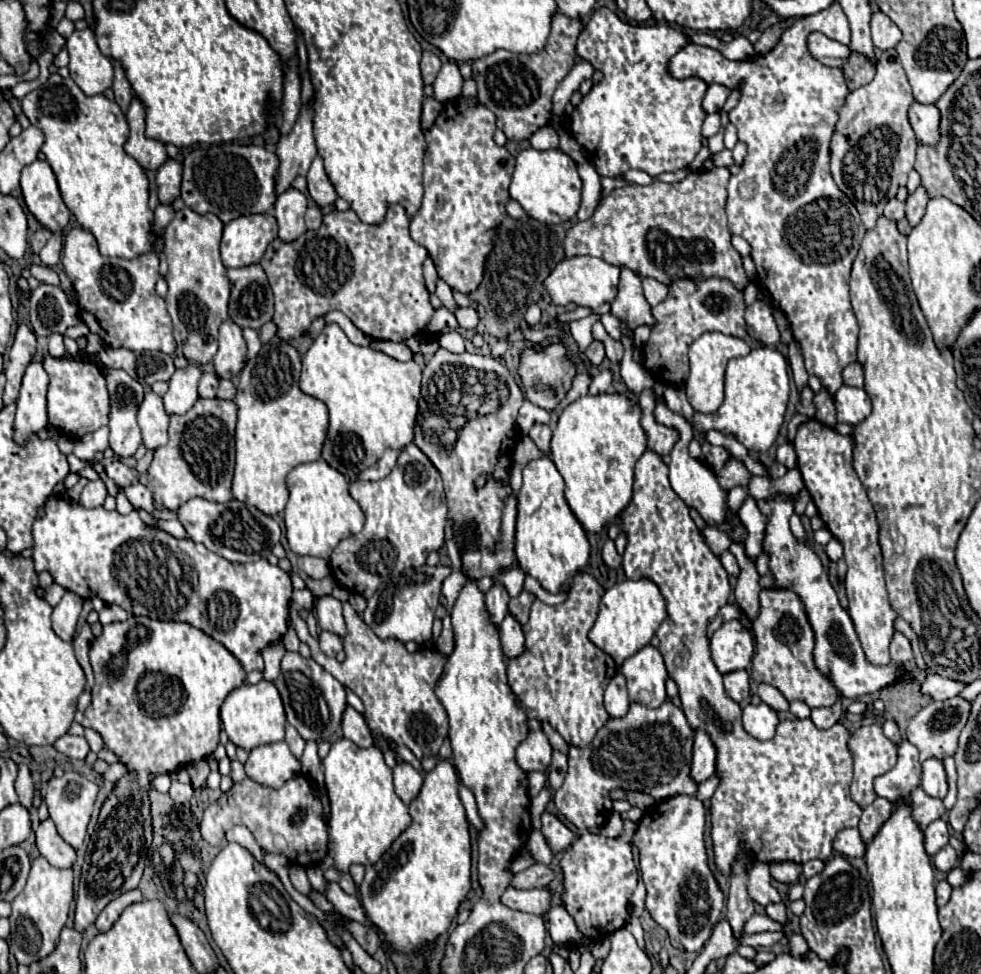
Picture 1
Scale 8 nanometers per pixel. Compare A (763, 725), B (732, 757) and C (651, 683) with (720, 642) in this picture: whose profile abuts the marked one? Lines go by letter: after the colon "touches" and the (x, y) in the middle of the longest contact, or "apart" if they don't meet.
A: apart
B: touches (712, 657)
C: apart

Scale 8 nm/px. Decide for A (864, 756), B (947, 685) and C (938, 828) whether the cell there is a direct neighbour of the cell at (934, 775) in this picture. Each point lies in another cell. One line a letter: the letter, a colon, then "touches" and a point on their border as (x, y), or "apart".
A: apart
B: apart
C: apart

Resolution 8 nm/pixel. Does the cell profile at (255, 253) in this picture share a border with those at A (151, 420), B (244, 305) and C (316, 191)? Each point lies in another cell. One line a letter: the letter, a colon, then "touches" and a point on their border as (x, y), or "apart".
A: apart
B: touches (243, 266)
C: apart

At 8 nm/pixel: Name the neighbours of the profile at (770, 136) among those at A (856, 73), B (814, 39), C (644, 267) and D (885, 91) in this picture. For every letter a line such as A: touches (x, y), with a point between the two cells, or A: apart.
A: touches (844, 79)
B: touches (828, 38)
C: touches (725, 208)
D: touches (830, 171)

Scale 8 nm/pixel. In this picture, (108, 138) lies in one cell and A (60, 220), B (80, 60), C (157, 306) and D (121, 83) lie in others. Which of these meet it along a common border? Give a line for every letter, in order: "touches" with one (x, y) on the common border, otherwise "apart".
A: touches (59, 188)
B: touches (82, 89)
C: touches (111, 255)
D: touches (119, 107)

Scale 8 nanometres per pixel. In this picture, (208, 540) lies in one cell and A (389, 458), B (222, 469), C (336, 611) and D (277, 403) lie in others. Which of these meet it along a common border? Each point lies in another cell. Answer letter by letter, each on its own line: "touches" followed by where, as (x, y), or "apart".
A: apart
B: touches (206, 500)
C: apart
D: touches (253, 506)

